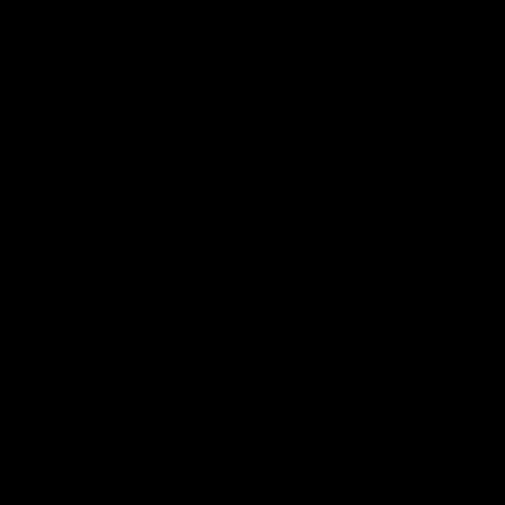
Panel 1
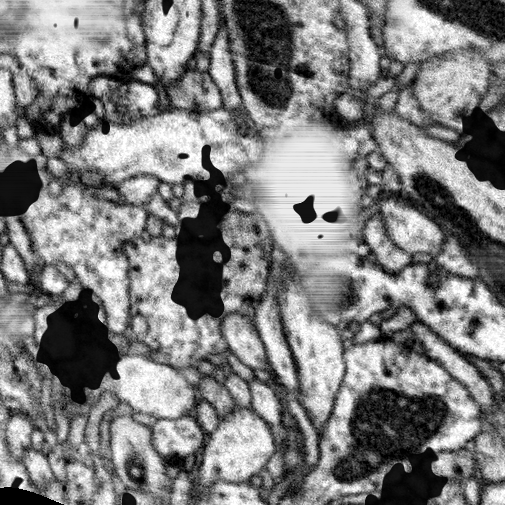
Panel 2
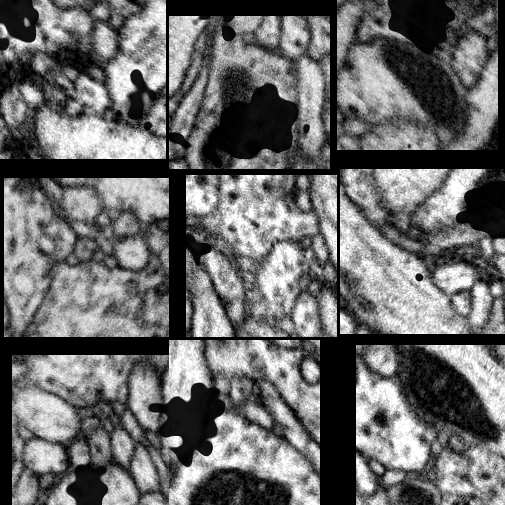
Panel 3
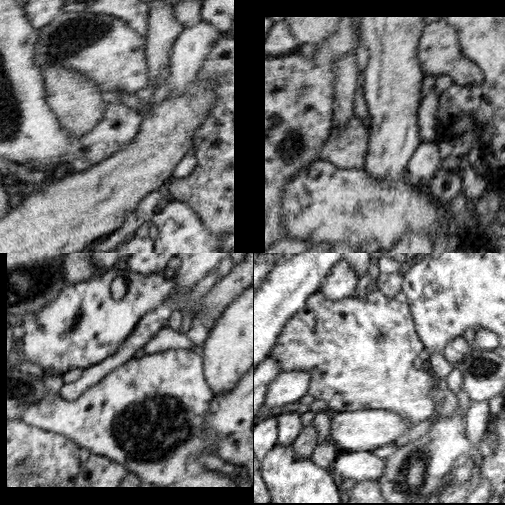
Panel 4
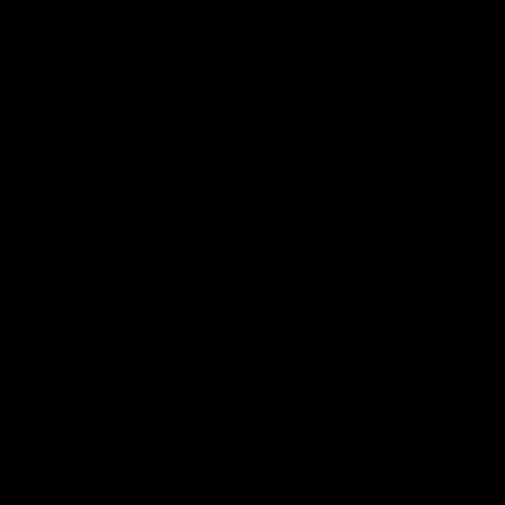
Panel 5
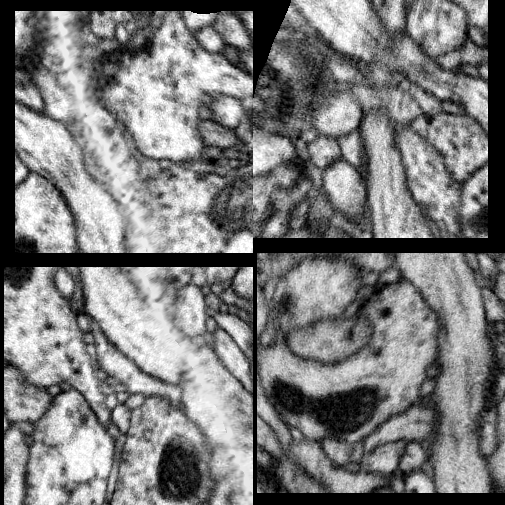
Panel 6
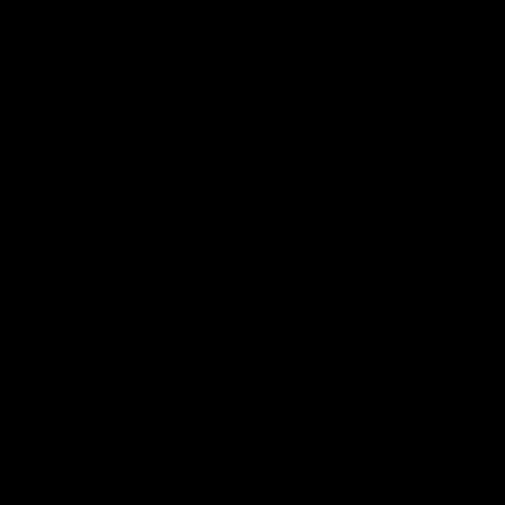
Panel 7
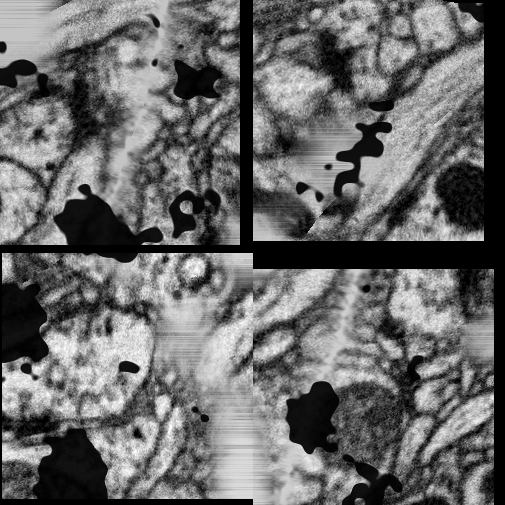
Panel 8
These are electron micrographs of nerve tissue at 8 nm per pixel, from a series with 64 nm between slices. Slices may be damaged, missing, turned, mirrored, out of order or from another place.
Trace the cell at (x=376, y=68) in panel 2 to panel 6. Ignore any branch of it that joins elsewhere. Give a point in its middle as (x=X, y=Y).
(x=347, y=190)

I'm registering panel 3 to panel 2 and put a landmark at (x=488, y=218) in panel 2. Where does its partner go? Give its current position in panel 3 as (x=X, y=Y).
(x=397, y=311)

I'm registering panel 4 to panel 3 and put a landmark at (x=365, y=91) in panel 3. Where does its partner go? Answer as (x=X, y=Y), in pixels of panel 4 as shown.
(x=122, y=69)

